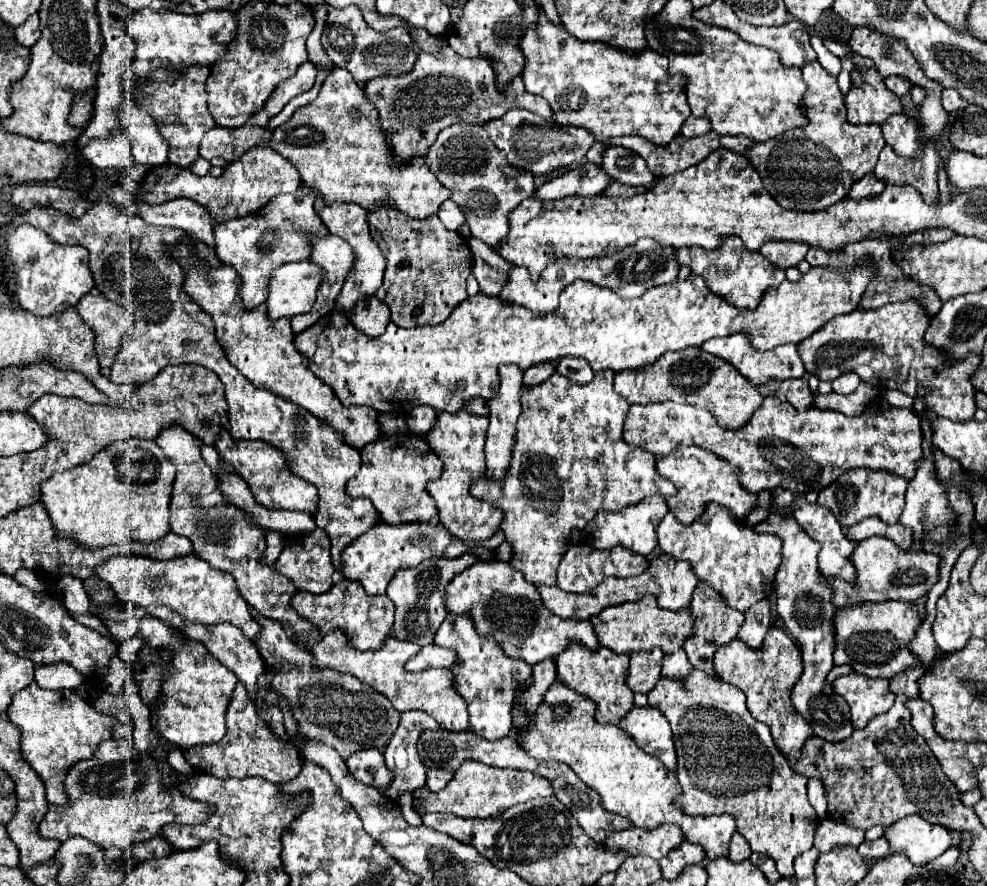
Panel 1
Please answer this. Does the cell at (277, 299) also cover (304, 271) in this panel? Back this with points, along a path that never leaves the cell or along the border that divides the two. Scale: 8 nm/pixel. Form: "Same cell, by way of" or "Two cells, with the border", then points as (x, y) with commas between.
Same cell, by way of (290, 284)

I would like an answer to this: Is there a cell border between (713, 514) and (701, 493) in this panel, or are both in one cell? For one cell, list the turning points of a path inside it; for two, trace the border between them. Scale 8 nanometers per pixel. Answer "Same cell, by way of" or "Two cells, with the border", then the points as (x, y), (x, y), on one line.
Two cells, with the border (688, 525), (700, 517), (706, 505), (710, 503), (726, 507), (727, 512), (730, 512), (733, 518), (740, 520)

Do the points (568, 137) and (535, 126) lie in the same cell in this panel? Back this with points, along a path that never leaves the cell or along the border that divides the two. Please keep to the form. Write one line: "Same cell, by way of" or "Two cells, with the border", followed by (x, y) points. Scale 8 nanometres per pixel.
Same cell, by way of (551, 135)

